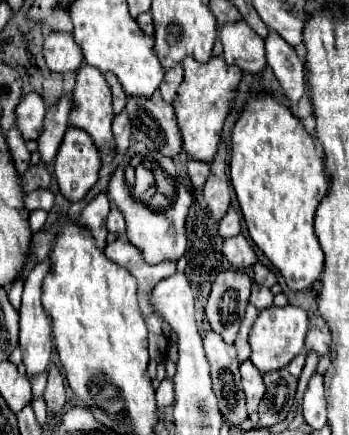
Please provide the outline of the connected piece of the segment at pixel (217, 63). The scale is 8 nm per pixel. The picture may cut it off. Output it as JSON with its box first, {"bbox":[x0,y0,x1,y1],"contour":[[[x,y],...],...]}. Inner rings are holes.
{"bbox":[172,55,242,163],"contour":[[[188,55],[184,61],[184,83],[180,85],[176,99],[172,101],[182,139],[184,139],[184,151],[192,159],[200,159],[210,163],[212,157],[216,155],[218,143],[220,143],[220,133],[226,115],[234,107],[234,97],[238,83],[242,79],[242,69],[240,67],[228,67],[222,57],[210,57],[208,63],[198,63],[192,55]]]}

